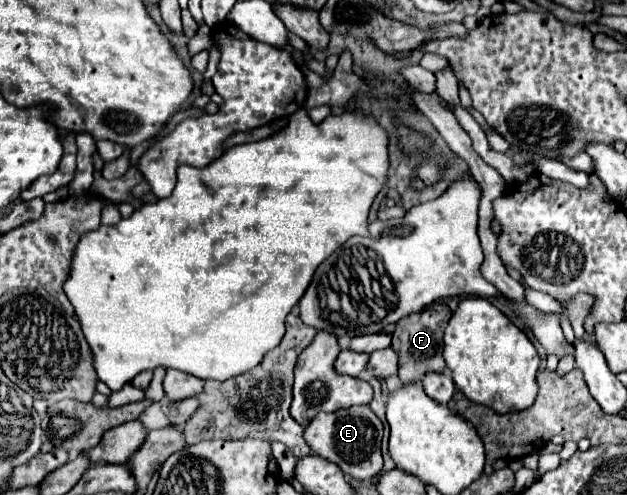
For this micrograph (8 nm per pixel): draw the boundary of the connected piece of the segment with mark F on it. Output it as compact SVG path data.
M434 302L434 304L426 306L422 312L410 314L410 316L398 320L396 330L392 334L392 348L396 350L396 354L400 358L398 376L400 376L402 384L422 380L422 376L426 372L446 372L446 362L442 358L442 350L444 350L442 338L444 338L444 328L446 328L450 316L452 316L452 312L450 312L448 304Z

